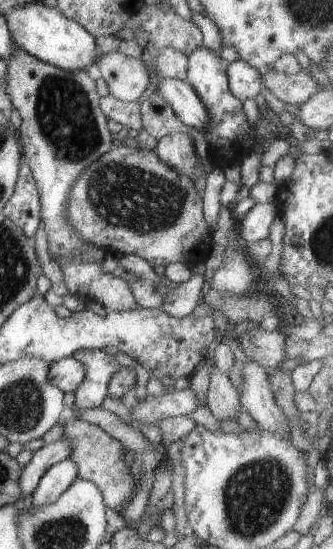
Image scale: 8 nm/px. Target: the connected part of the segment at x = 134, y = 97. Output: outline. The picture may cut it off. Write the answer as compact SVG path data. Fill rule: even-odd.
M100 47L96 48L95 62L88 69L89 74L95 79L102 78L106 81L110 95L125 102L138 102L151 81L151 72L142 60L129 58L119 51L104 54Z

